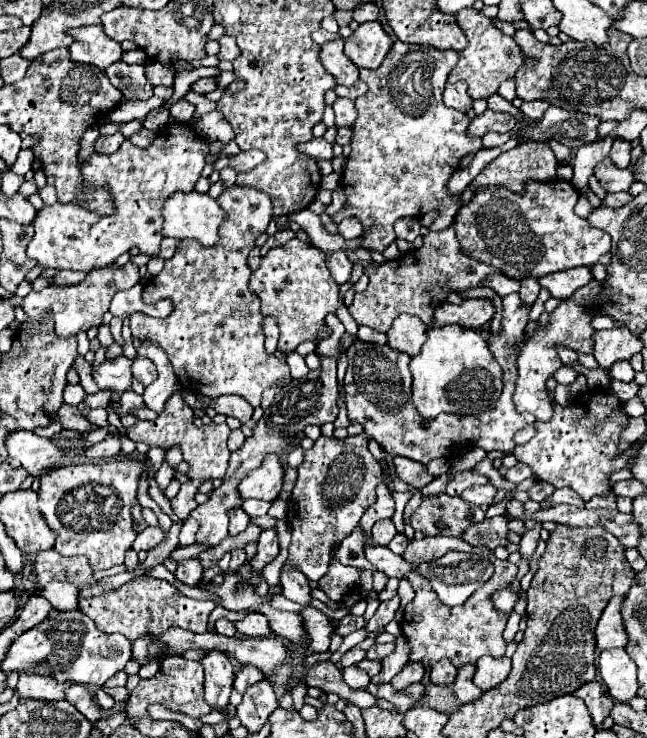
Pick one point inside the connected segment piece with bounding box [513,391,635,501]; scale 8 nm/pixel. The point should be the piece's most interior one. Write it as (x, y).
(578, 448)

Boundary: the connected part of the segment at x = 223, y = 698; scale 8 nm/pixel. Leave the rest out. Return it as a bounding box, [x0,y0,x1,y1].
[201,651,233,707]

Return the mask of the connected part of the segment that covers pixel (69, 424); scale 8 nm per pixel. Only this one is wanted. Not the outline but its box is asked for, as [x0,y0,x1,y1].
[53,403,93,435]

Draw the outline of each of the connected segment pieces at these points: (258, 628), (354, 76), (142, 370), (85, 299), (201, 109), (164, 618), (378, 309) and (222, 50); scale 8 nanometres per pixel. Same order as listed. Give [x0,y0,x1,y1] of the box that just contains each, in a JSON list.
[[235,613,271,637],[319,39,359,87],[131,355,157,387],[21,263,139,337],[185,90,216,128],[79,575,217,641],[346,225,497,333],[217,35,241,61]]

